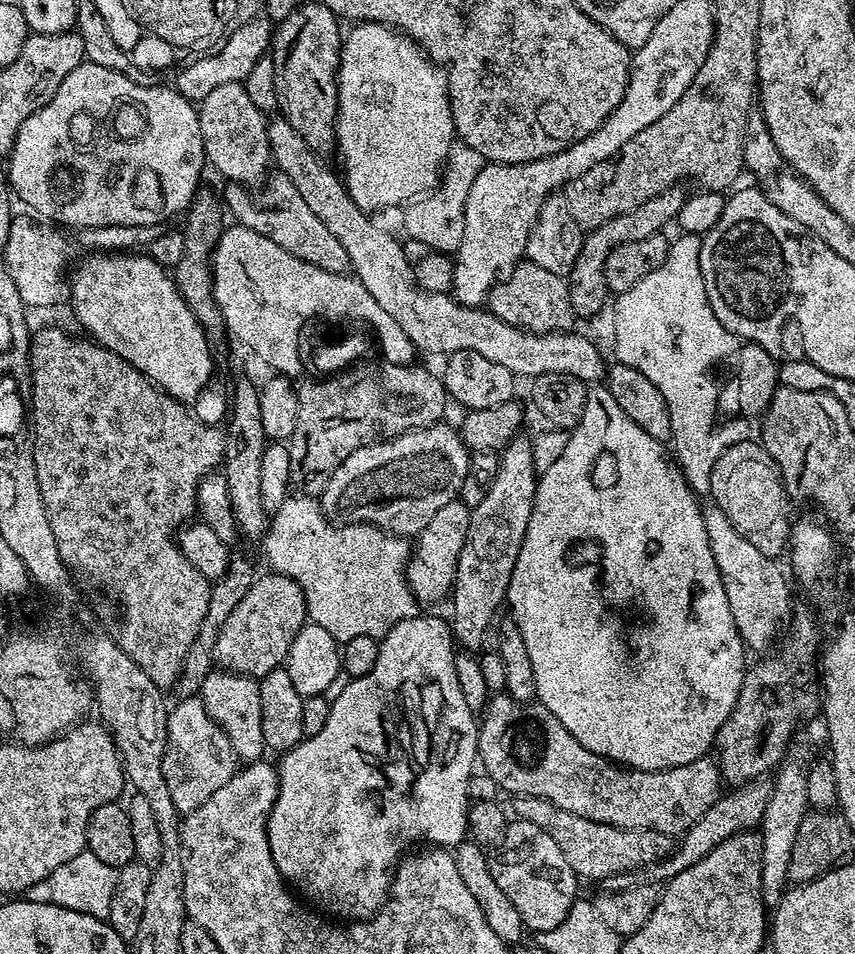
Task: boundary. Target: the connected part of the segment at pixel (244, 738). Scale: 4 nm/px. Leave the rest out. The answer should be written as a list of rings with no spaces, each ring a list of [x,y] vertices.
[[[213,670],[208,673],[206,682],[202,682],[198,693],[204,701],[210,718],[230,738],[230,744],[236,751],[240,762],[251,762],[265,755],[262,738],[262,702],[258,699],[259,679],[255,676],[243,676],[237,672]]]

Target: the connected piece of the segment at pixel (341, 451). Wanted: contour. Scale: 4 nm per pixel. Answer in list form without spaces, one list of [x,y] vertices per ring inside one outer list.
[[[364,362],[359,366],[349,367],[347,370],[341,371],[339,374],[329,375],[327,378],[308,378],[303,381],[304,384],[299,385],[297,391],[298,400],[298,420],[297,428],[294,430],[290,443],[287,445],[290,456],[290,470],[292,471],[291,483],[304,494],[319,494],[324,491],[326,482],[330,482],[330,478],[334,474],[334,470],[338,470],[338,466],[342,466],[342,462],[346,458],[350,458],[350,454],[354,454],[354,450],[358,450],[367,444],[375,444],[382,440],[392,440],[396,436],[401,436],[404,432],[411,432],[414,428],[428,428],[432,424],[439,424],[445,419],[444,407],[450,404],[450,397],[444,390],[444,381],[439,375],[436,376],[428,368],[416,368],[417,366],[409,366],[406,364],[390,364],[387,362]]]

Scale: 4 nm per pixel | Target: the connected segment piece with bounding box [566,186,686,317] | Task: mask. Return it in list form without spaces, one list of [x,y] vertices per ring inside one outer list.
[[[677,186],[659,192],[657,196],[650,198],[650,202],[642,202],[642,206],[634,206],[634,210],[626,210],[626,214],[618,214],[618,218],[610,218],[602,222],[602,226],[591,229],[585,235],[582,250],[578,254],[578,262],[574,262],[572,273],[566,277],[572,311],[577,317],[598,315],[603,310],[604,303],[606,308],[610,300],[604,273],[606,258],[610,258],[613,250],[626,242],[639,242],[641,238],[650,238],[650,234],[664,232],[667,224],[671,225],[675,221],[678,210],[682,210],[682,202],[686,199],[686,192],[682,189],[683,187]]]

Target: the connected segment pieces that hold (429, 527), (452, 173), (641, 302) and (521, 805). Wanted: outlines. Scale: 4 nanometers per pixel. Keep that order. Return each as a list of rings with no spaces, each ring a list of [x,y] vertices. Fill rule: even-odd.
[[[459,498],[451,500],[434,513],[434,518],[430,518],[420,535],[415,537],[414,551],[408,557],[408,585],[421,605],[449,599],[458,570],[458,558],[462,554],[462,546],[466,546],[471,517],[471,508],[466,507]]]
[[[463,142],[453,143],[438,187],[427,198],[417,199],[407,205],[408,213],[404,216],[404,228],[409,232],[407,235],[424,243],[433,252],[456,253],[462,242],[462,230],[466,226],[466,194],[470,194],[470,186],[474,186],[474,178],[478,178],[485,163],[478,150],[470,150],[470,146]]]
[[[687,234],[677,237],[669,243],[666,262],[658,270],[650,270],[646,278],[615,297],[616,305],[615,300],[611,305],[612,344],[616,347],[615,359],[646,374],[662,398],[666,398],[674,459],[692,491],[704,498],[711,490],[711,471],[719,455],[750,436],[749,421],[744,418],[712,424],[716,399],[720,396],[712,371],[723,360],[731,361],[740,351],[742,341],[718,322],[706,298],[700,269],[701,237]]]
[[[517,796],[514,803],[516,803],[515,815],[519,819],[534,822],[538,830],[546,830],[546,834],[554,838],[558,850],[562,850],[562,855],[566,857],[566,862],[570,862],[570,870],[574,870],[581,881],[602,882],[618,872],[635,873],[636,868],[643,869],[645,866],[665,860],[674,847],[673,837],[662,834],[658,830],[619,828],[594,822],[590,818],[570,814],[570,810],[562,810],[562,806],[554,806],[554,802],[546,802],[546,798]]]

